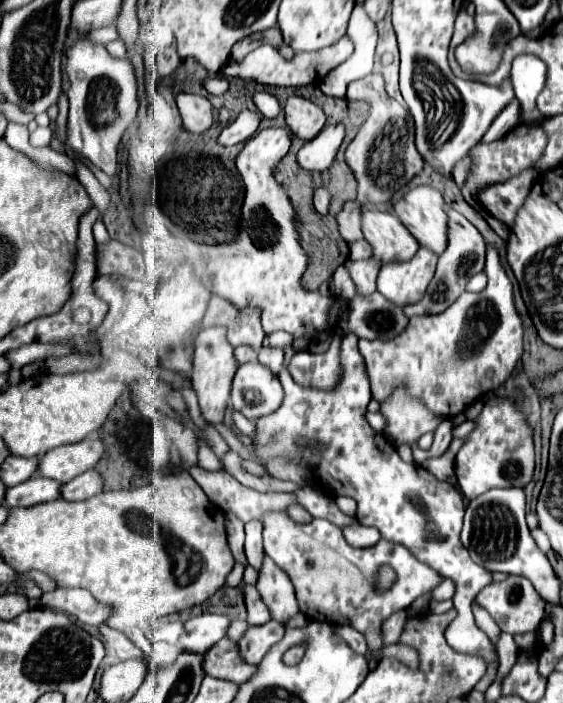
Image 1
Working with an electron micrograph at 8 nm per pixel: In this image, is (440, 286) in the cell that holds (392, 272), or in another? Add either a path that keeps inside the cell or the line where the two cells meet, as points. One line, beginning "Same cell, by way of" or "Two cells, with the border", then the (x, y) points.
Two cells, with the border (402, 308), (405, 305), (412, 305), (423, 298), (429, 283), (431, 283), (435, 276), (438, 256)

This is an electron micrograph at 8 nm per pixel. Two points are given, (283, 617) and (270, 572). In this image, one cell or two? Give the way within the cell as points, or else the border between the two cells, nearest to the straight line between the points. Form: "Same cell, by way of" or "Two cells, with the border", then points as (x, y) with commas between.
Same cell, by way of (282, 594), (271, 586)

